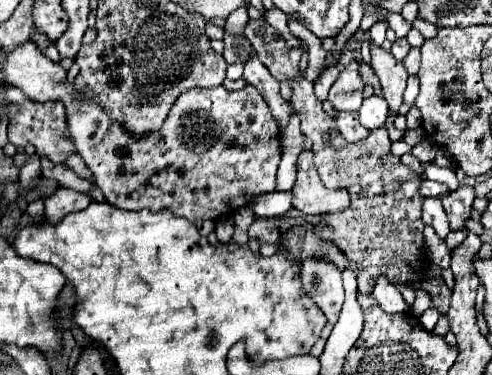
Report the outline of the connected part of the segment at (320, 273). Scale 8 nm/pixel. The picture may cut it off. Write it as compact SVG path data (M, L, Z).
M307 257L301 263L301 283L305 293L325 313L327 321L335 323L343 305L343 283L337 265L323 257Z

